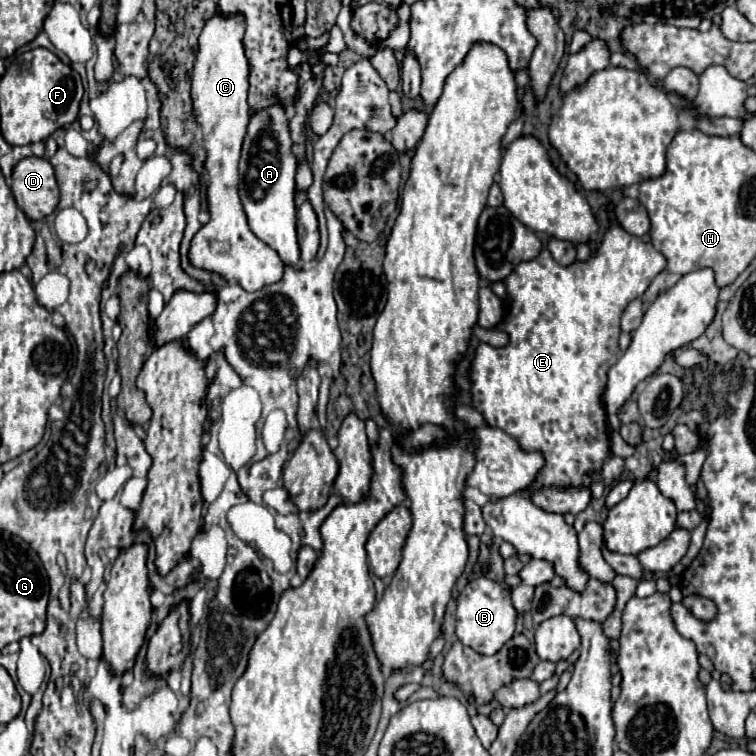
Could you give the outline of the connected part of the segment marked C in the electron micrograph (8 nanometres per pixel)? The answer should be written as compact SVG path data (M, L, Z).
M216 13L200 33L200 45L192 71L192 107L194 119L204 133L206 161L204 169L210 177L206 189L210 221L192 237L188 259L194 267L218 273L226 281L236 281L244 291L278 283L284 263L278 253L262 243L248 227L246 213L238 197L238 161L242 139L250 121L248 107L248 59L244 55L244 19L242 15L224 17Z

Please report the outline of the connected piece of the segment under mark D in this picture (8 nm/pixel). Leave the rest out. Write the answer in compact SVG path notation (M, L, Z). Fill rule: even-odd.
M42 157L22 159L12 173L11 191L30 221L48 217L60 199L52 165Z

